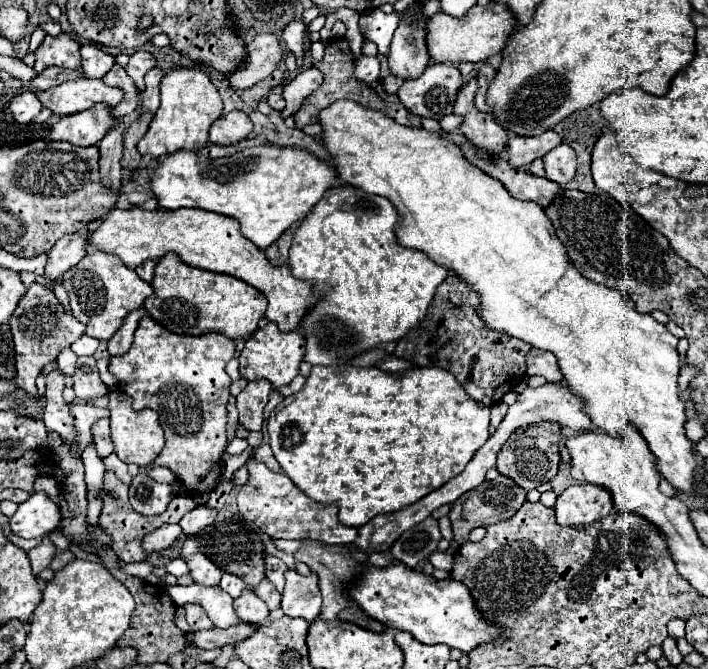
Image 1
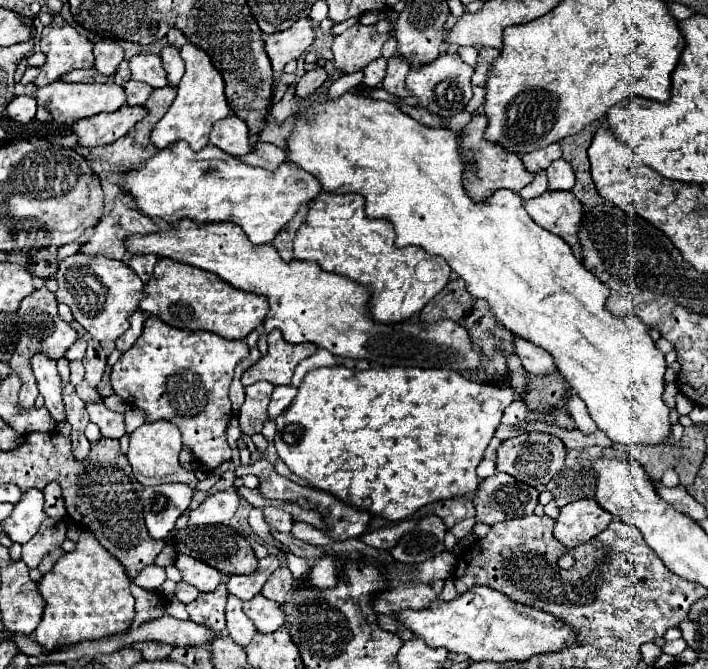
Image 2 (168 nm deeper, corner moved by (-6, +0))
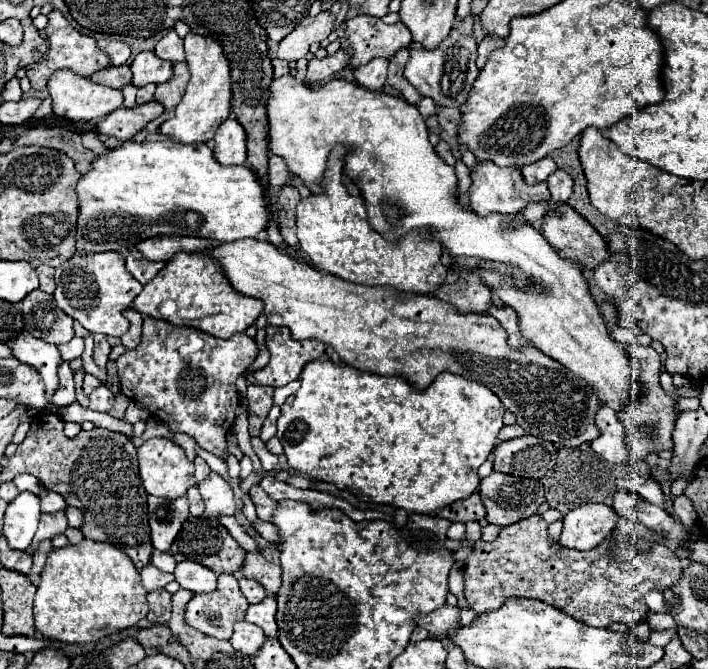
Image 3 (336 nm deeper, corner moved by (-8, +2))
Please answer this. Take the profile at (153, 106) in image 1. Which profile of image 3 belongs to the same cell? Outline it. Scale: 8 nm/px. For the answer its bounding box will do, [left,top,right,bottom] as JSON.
[154,30,184,62]

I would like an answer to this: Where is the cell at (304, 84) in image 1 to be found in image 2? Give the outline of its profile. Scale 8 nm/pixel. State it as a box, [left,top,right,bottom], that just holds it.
[296,68,328,100]

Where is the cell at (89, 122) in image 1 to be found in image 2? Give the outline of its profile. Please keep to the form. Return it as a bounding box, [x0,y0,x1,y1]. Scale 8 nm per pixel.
[72,106,144,146]

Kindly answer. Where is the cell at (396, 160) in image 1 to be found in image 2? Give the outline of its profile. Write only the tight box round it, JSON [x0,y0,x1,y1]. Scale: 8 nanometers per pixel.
[272,86,672,448]

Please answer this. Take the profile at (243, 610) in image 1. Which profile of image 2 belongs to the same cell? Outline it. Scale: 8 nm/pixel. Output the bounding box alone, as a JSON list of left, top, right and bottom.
[244,594,286,634]

